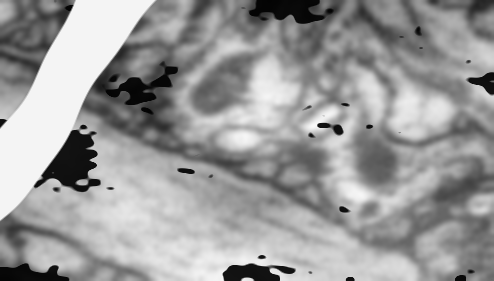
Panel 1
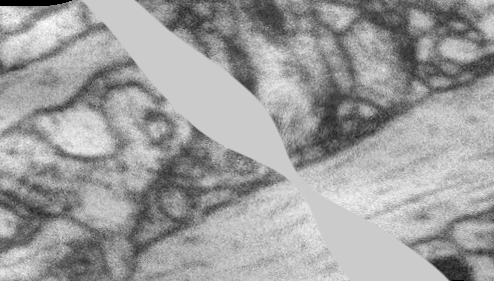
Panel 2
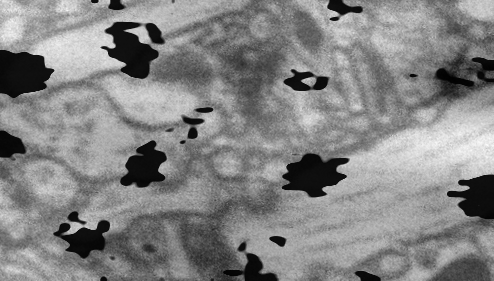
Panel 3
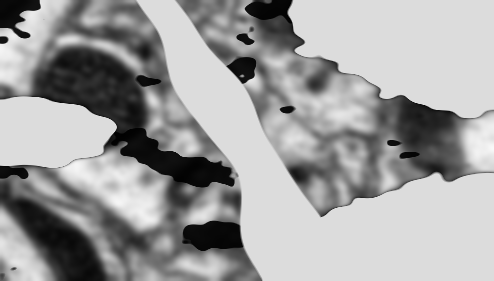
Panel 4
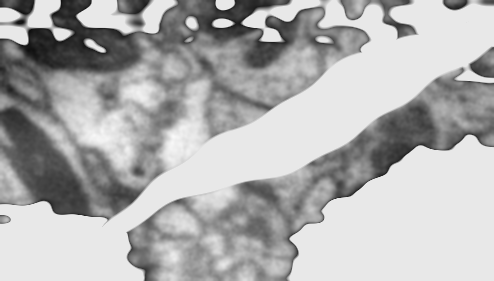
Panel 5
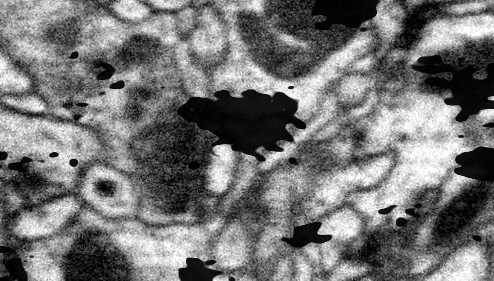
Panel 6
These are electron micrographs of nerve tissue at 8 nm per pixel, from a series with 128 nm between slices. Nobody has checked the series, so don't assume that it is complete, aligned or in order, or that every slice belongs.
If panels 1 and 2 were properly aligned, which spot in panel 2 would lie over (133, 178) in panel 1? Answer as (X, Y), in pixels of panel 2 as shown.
(355, 188)

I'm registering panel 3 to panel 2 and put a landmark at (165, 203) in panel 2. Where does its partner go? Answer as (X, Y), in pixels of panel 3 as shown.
(228, 166)

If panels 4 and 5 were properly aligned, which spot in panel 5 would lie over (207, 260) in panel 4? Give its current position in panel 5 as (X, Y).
(227, 224)

